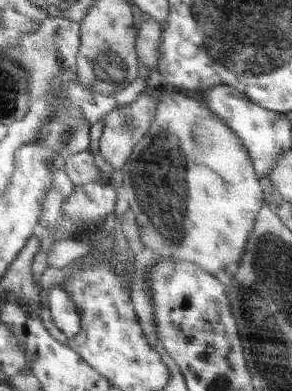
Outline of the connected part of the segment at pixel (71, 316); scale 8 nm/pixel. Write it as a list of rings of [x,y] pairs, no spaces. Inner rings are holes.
[[[64,282],[52,286],[46,295],[54,324],[64,332],[68,339],[74,338],[81,327],[81,316],[75,302],[65,291]]]

